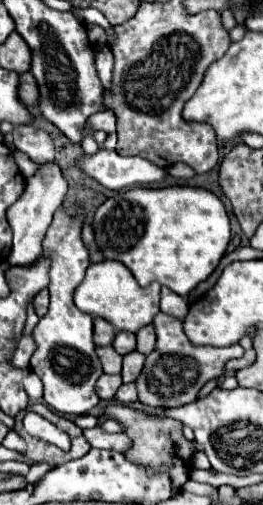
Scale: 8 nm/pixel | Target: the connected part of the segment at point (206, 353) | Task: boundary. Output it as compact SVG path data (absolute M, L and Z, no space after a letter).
M158 313L154 317L156 329L156 347L150 355L146 355L146 363L142 373L136 379L138 401L146 407L182 407L198 397L198 391L212 379L220 379L226 371L226 361L234 357L242 357L240 345L228 347L208 347L208 345L192 345L182 329L182 319L176 319L166 313Z

